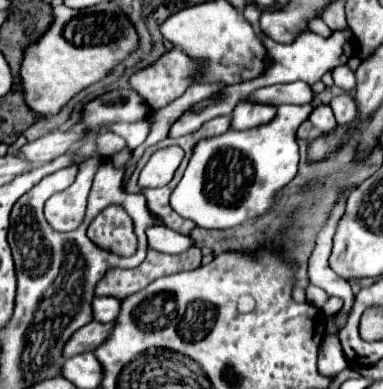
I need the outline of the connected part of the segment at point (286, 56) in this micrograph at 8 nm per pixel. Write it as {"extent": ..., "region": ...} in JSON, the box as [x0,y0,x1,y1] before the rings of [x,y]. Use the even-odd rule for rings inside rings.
{"extent":[168,28,358,138],"region":[[[346,28],[346,30],[336,30],[336,32],[334,32],[332,36],[328,36],[328,38],[324,38],[324,36],[320,36],[320,34],[314,34],[314,32],[310,32],[310,30],[304,30],[304,32],[300,32],[300,34],[296,36],[296,40],[290,42],[290,44],[274,42],[274,40],[266,38],[266,34],[262,34],[262,32],[258,32],[258,36],[260,36],[260,40],[262,40],[262,44],[264,44],[264,48],[266,48],[266,54],[268,54],[270,60],[272,60],[272,62],[266,66],[266,70],[264,70],[258,78],[252,78],[252,80],[248,80],[248,82],[240,82],[240,84],[234,84],[234,86],[226,86],[224,90],[220,90],[218,94],[222,96],[222,100],[210,104],[206,110],[202,110],[202,114],[184,112],[184,114],[172,124],[170,134],[168,134],[170,138],[180,138],[180,136],[184,136],[184,134],[190,134],[190,132],[198,130],[198,128],[200,128],[204,122],[208,122],[210,118],[216,118],[216,116],[222,116],[222,114],[230,114],[230,112],[234,110],[234,106],[236,106],[246,94],[250,94],[252,90],[262,88],[262,86],[284,84],[284,82],[296,82],[299,80],[311,86],[321,80],[326,72],[334,70],[334,68],[340,66],[340,64],[346,64],[346,62],[358,52],[358,48],[356,48],[356,36],[352,34],[350,28]]]}

